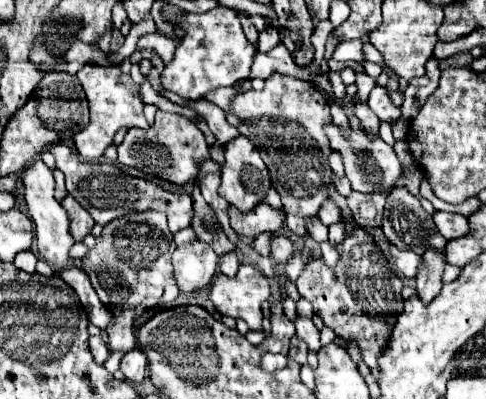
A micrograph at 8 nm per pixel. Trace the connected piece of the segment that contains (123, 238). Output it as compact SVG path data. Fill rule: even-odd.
M151 209L107 223L95 247L83 257L81 269L89 275L101 303L113 313L113 321L107 329L111 351L135 349L137 317L179 295L171 267L171 253L175 247L173 233L167 227L167 215Z

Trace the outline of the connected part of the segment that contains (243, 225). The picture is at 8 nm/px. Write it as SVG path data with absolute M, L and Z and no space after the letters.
M267 203L257 205L257 209L249 213L241 213L239 209L229 207L229 223L237 235L257 237L261 233L277 233L285 223L285 211L275 209Z

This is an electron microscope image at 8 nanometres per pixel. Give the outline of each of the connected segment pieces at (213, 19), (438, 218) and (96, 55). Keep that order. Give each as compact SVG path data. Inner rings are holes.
M165 3L163 13L169 17L181 19L179 27L185 29L183 41L177 45L173 59L165 65L165 69L161 73L161 83L165 89L169 89L171 93L175 93L187 101L195 101L217 87L235 85L235 83L247 79L255 49L251 47L249 41L245 41L241 21L233 9L217 7L207 13L193 15L193 13L181 11L175 5Z
M437 211L433 215L433 221L435 221L439 233L447 241L457 239L457 237L465 237L465 233L469 233L469 219L465 219L459 213L443 213L443 211Z
M74 39L70 46L67 55L63 55L63 57L67 57L67 59L63 59L63 65L57 65L57 67L53 67L53 69L49 69L49 67L45 67L45 65L37 65L37 71L41 71L41 75L45 75L47 71L61 71L61 73L71 73L71 75L75 75L89 59L93 59L93 61L97 61L97 63L101 61L101 53L99 53L99 51L93 51L91 47L83 45L83 43L77 39Z

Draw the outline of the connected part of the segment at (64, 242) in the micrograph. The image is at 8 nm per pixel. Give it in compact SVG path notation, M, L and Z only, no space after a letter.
M35 161L31 163L25 171L23 171L23 187L27 193L27 207L29 207L29 215L35 223L35 237L37 237L37 249L39 255L51 263L55 269L67 267L71 263L69 257L69 249L75 243L73 237L69 235L69 217L65 213L65 209L61 207L61 203L53 197L53 189L55 189L55 181L53 181L53 173L51 169L43 163L43 161Z

